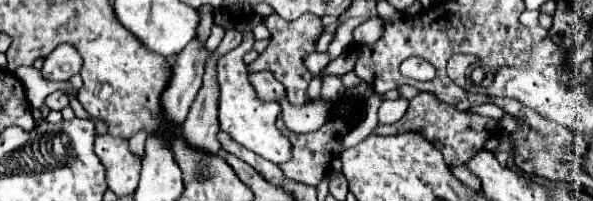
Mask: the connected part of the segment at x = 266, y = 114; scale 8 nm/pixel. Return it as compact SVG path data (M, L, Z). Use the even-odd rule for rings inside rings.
M243 32L243 42L227 52L219 62L217 62L217 82L219 82L219 126L223 132L227 132L233 140L237 140L241 146L253 150L255 154L271 160L273 164L287 162L291 158L291 144L287 137L279 134L275 120L279 112L277 102L263 102L257 94L255 88L251 86L245 70L243 56L247 50L251 50L255 44L253 32Z

